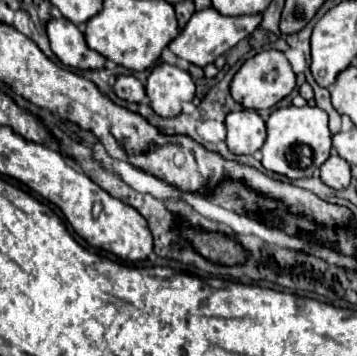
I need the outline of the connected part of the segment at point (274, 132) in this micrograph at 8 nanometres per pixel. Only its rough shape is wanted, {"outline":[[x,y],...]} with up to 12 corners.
{"outline":[[278,108],[262,166],[308,178],[330,156],[328,114]]}

